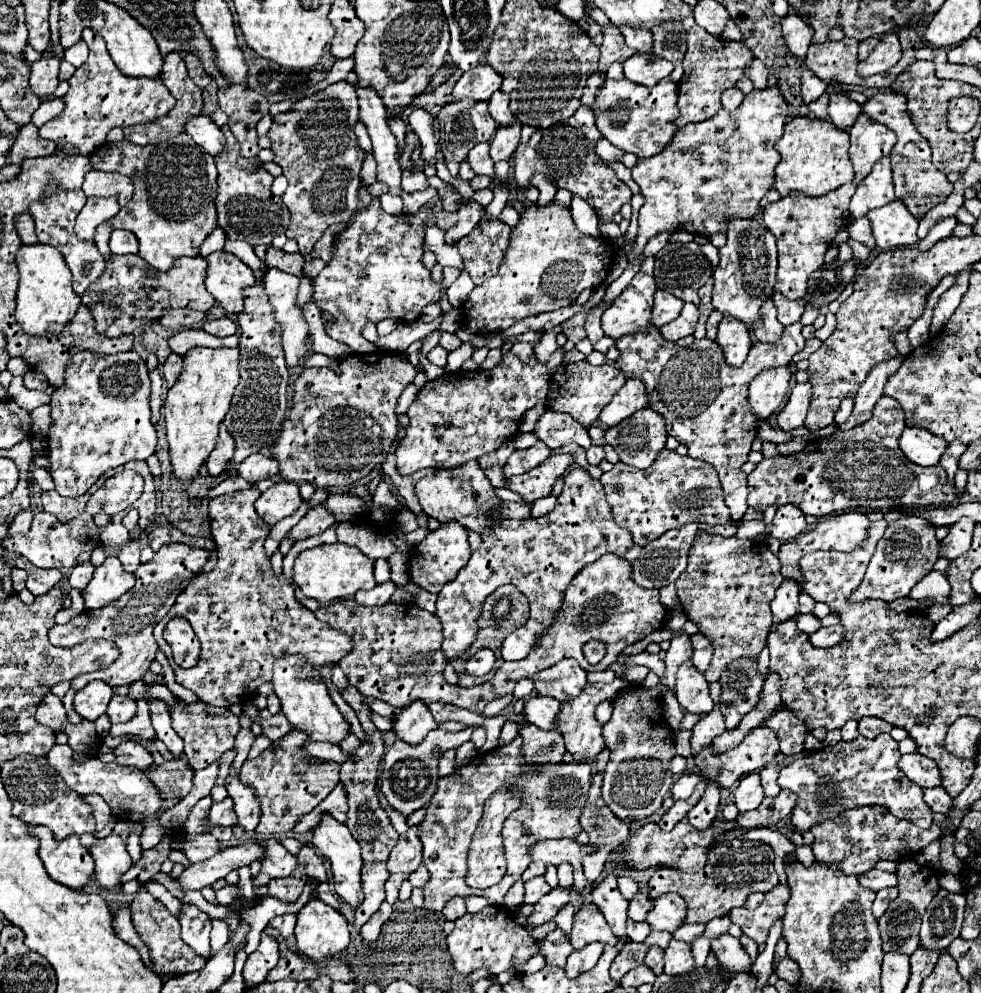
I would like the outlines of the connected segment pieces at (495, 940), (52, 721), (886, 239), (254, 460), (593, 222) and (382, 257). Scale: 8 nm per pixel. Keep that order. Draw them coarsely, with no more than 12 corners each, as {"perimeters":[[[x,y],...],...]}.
{"perimeters":[[[505,907],[455,921],[447,947],[457,973],[513,967],[535,939]],[[47,693],[35,719],[53,731],[67,723],[59,697]],[[901,199],[869,211],[881,251],[915,245],[919,221]],[[249,455],[235,471],[249,483],[279,475],[279,461]],[[573,195],[571,215],[581,233],[599,235],[593,207]],[[379,199],[337,235],[313,279],[331,339],[413,321],[441,299],[421,265],[425,211],[389,215]]]}

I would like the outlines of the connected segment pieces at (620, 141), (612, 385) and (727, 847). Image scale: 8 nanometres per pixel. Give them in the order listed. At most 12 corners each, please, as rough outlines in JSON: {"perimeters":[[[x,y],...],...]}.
{"perimeters":[[[605,79],[593,113],[615,147],[651,157],[675,133],[677,83]],[[563,361],[547,407],[589,427],[625,375],[587,361]],[[763,841],[719,843],[701,873],[657,869],[649,897],[677,893],[707,923],[779,883]]]}

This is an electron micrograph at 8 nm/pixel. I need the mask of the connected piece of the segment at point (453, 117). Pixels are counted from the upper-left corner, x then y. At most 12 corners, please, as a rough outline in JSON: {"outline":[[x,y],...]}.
{"outline":[[471,99],[441,107],[441,153],[465,161],[491,141],[489,103]]}

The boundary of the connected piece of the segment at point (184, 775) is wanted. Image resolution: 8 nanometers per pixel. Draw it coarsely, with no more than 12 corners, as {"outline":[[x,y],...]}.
{"outline":[[183,759],[147,771],[165,799],[181,799],[193,787]]}

